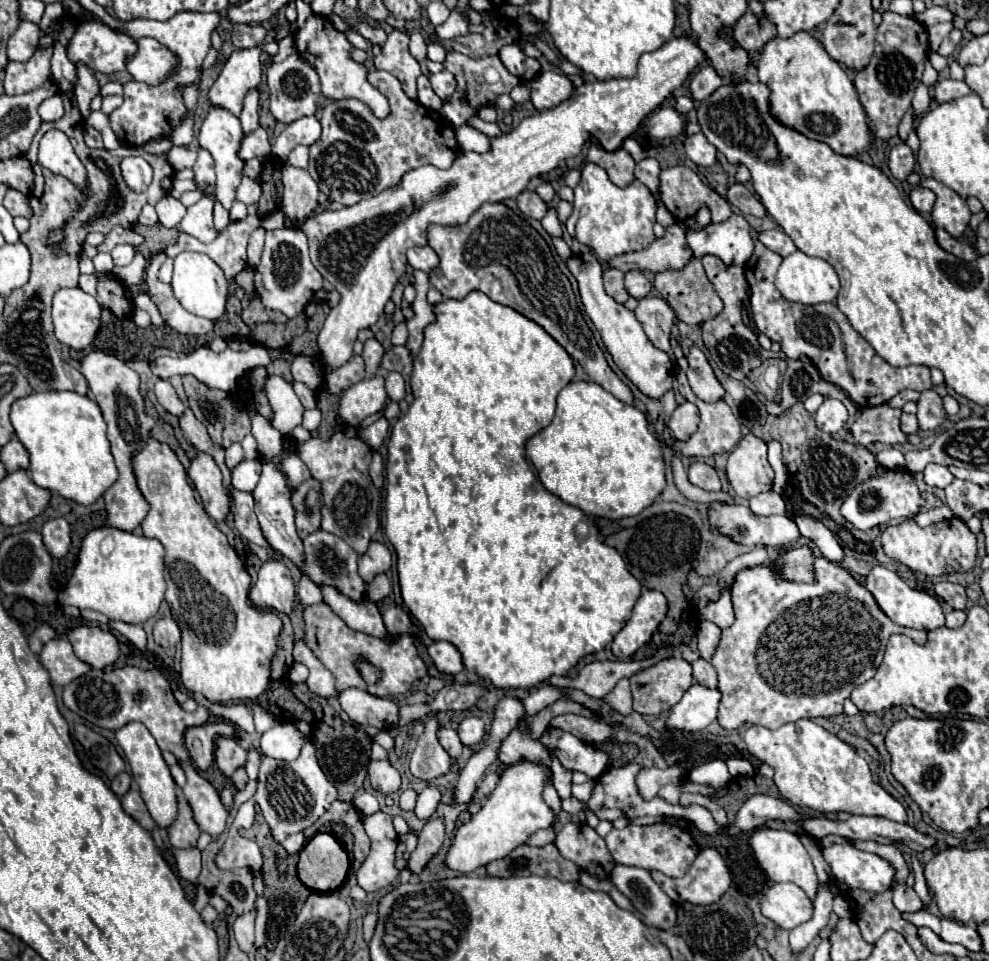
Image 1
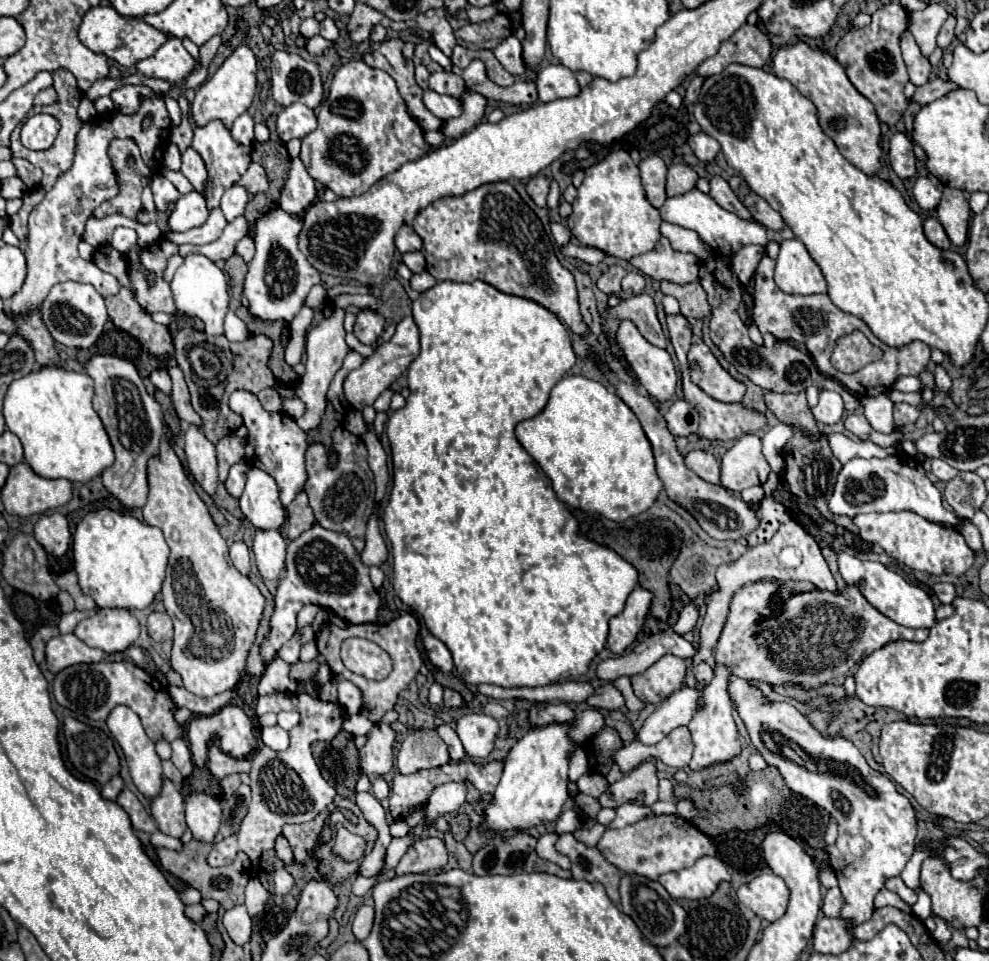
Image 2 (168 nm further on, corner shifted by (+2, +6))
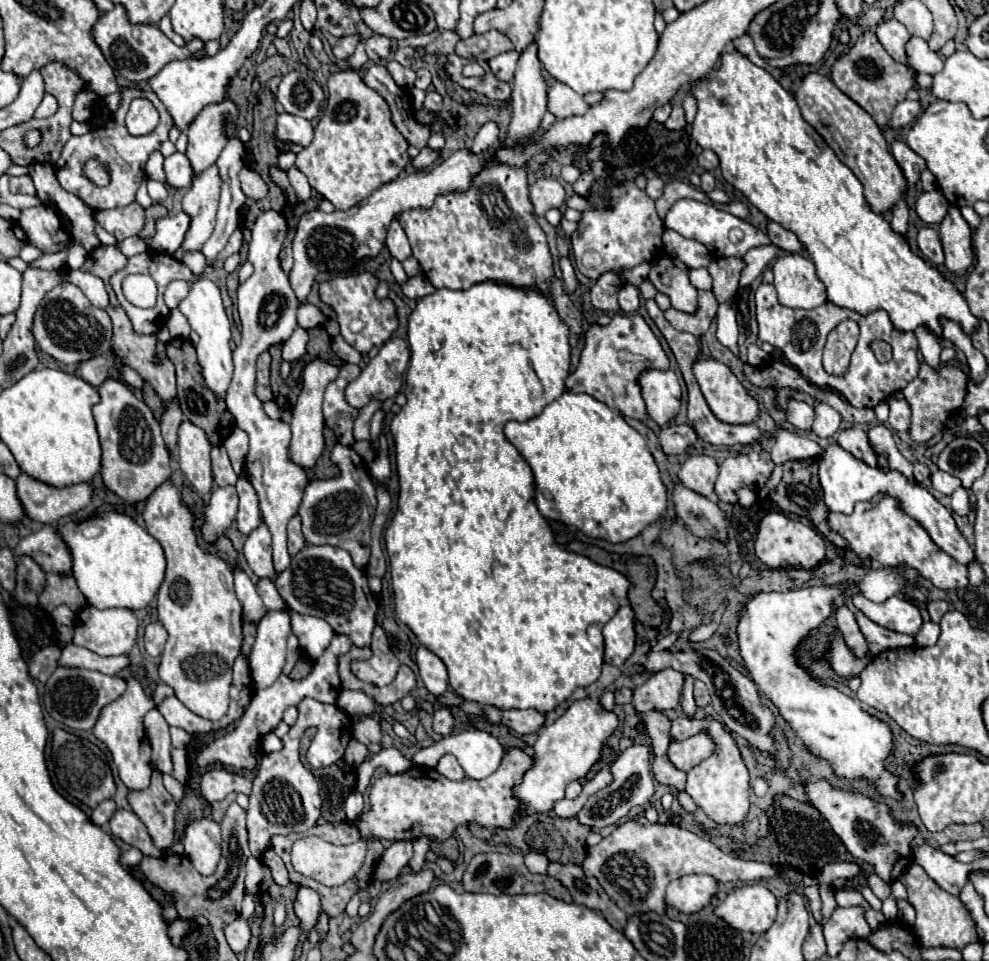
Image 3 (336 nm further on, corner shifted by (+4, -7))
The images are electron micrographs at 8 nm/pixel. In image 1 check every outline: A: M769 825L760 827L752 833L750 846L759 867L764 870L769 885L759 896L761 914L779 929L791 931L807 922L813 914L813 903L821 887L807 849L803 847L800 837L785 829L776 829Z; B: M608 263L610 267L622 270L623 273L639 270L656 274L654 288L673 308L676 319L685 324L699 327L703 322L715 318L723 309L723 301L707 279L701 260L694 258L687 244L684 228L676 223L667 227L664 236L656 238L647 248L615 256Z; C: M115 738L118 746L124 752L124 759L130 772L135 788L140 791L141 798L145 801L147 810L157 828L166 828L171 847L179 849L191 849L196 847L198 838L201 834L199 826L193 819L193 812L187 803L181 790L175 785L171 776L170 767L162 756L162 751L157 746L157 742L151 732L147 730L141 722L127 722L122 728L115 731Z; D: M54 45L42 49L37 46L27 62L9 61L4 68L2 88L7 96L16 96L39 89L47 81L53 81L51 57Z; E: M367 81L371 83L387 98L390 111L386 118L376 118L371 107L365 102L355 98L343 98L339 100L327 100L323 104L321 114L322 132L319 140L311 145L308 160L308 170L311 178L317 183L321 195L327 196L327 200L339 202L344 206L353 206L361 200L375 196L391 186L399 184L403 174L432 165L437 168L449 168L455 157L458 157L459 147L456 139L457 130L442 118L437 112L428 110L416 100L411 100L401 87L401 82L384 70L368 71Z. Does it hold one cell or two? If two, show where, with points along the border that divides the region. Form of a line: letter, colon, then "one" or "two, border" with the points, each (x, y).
A: two, border (769, 882), (792, 882), (811, 902)
B: two, border (693, 258), (680, 269), (663, 270), (656, 274)
C: two, border (177, 789), (175, 791), (176, 816), (167, 828)
D: one
E: one

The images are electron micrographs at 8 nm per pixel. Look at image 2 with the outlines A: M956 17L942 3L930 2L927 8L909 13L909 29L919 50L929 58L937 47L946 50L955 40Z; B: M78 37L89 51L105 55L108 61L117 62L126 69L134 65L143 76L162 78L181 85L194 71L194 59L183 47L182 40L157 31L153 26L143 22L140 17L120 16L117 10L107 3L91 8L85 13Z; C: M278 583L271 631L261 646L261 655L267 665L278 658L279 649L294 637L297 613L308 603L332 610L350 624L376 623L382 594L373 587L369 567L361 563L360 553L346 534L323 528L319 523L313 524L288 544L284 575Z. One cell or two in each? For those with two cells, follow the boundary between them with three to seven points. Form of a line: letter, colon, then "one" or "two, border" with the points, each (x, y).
A: two, border (951, 13), (942, 24), (936, 36), (937, 46)
B: two, border (168, 35), (150, 55), (139, 59), (134, 65)
C: one

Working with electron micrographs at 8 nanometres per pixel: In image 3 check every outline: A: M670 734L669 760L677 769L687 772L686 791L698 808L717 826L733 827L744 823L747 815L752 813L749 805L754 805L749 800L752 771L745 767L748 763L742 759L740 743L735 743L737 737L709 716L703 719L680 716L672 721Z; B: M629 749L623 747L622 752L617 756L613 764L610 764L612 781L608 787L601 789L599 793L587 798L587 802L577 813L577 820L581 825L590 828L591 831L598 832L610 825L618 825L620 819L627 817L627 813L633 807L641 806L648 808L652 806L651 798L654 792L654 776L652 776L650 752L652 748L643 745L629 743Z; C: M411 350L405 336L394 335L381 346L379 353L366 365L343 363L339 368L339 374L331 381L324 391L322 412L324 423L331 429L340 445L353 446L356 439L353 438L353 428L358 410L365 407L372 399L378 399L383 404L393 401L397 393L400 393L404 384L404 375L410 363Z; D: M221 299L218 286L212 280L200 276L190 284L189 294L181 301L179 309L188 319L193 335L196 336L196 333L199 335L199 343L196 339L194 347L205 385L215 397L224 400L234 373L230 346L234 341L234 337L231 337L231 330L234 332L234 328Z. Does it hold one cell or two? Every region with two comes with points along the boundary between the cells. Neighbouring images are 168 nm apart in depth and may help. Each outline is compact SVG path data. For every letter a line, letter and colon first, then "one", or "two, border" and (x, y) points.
A: two, border (672, 742), (683, 740), (701, 729), (704, 729), (714, 740), (714, 750), (687, 772)
B: one
C: two, border (362, 367), (358, 375), (344, 389), (345, 399), (357, 410)
D: one

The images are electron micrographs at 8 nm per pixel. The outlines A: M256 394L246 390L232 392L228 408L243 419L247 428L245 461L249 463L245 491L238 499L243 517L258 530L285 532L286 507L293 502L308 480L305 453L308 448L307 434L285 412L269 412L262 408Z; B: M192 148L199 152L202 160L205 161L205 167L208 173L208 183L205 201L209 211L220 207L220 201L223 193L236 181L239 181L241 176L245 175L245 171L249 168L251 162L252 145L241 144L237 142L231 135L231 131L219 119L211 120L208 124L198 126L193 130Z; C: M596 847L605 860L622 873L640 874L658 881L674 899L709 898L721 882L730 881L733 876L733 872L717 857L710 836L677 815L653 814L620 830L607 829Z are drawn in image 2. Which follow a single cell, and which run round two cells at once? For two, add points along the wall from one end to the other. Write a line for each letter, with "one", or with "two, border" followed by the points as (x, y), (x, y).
A: two, border (250, 467), (258, 467), (272, 477), (278, 488), (278, 498), (285, 507)
B: one
C: two, border (715, 855), (702, 855), (691, 865), (663, 873), (658, 880)

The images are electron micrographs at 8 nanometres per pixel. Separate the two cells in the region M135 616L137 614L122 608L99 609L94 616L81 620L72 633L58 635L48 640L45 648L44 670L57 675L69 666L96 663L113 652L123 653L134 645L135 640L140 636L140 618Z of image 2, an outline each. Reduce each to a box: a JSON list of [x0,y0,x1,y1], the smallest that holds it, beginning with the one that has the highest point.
[[72,608,140,655],[44,634,106,675]]

